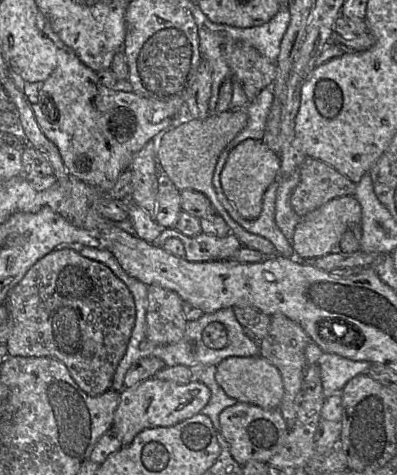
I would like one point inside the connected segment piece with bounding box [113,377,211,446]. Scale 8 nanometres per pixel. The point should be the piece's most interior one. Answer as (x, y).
(152, 403)

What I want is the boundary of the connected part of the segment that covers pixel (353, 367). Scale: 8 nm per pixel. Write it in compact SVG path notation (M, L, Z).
M313 341L305 349L305 358L307 366L319 366L325 398L341 393L349 380L359 374L368 373L371 364L368 361L351 360L334 353L324 353Z

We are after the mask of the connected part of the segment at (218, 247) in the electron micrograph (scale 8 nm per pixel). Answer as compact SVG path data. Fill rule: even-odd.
M175 228L163 229L160 236L150 244L162 248L169 238L177 238L182 241L185 248L185 259L192 262L230 260L243 246L234 234L225 237L204 233L187 236Z

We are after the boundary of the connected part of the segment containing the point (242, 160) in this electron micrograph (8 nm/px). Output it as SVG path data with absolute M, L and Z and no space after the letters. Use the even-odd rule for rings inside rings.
M248 138L230 153L221 173L221 185L228 200L242 217L257 219L262 211L263 197L267 188L280 177L281 162L278 155L261 140Z

